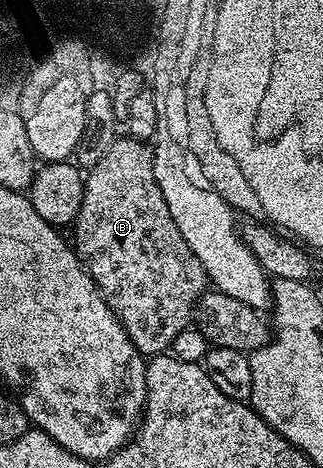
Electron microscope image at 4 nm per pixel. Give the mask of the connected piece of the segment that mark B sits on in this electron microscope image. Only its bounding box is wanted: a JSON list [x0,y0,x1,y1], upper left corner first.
[73,137,208,357]

